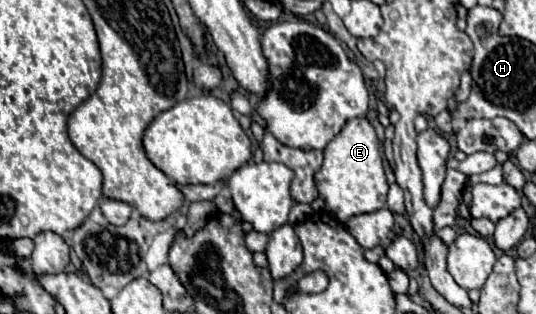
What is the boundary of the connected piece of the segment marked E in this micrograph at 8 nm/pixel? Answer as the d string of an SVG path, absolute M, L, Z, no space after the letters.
M352 118L340 130L340 134L324 148L324 164L316 174L318 192L324 196L326 212L330 212L338 222L348 222L350 216L374 212L386 206L388 182L384 174L384 156L380 150L380 140L368 118Z

